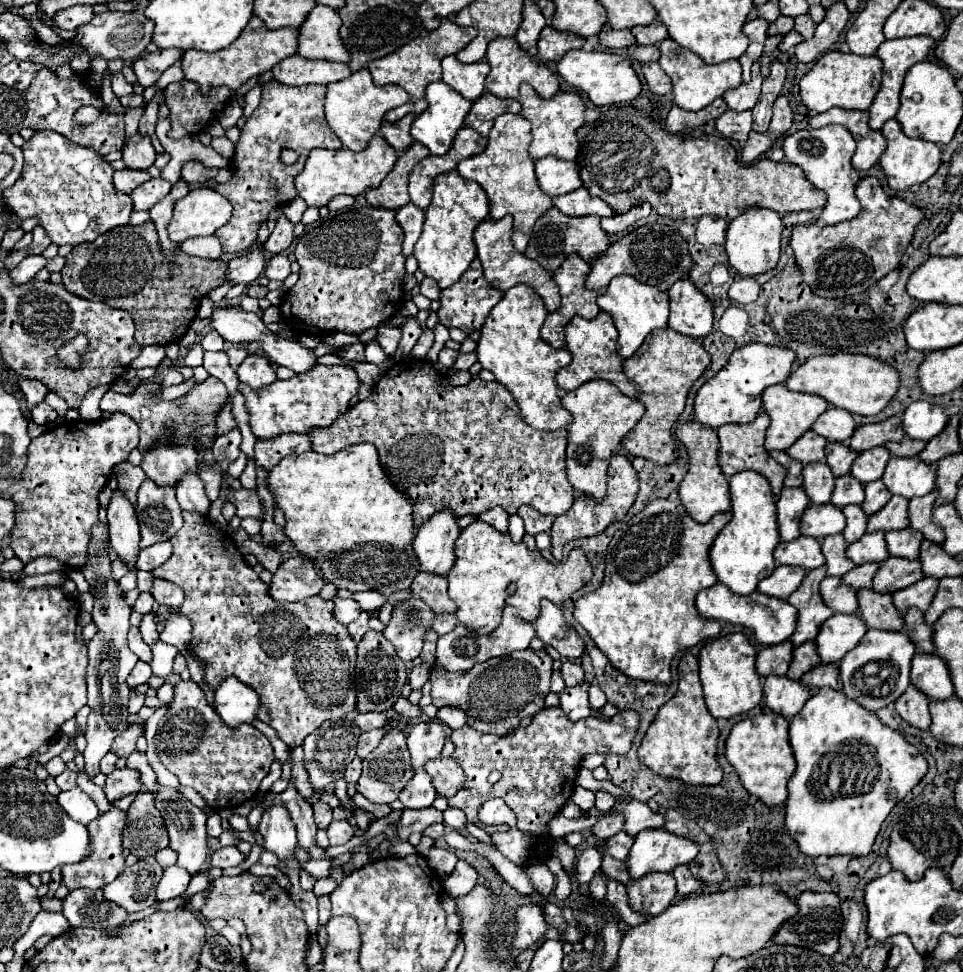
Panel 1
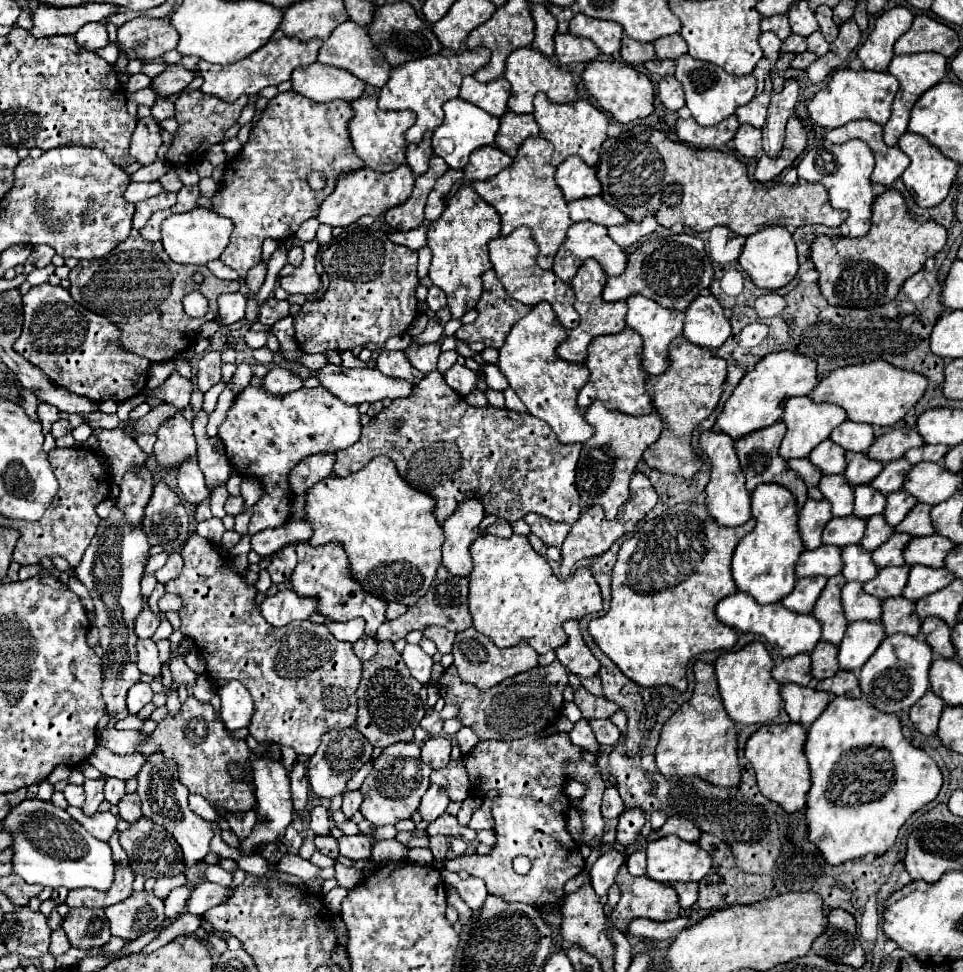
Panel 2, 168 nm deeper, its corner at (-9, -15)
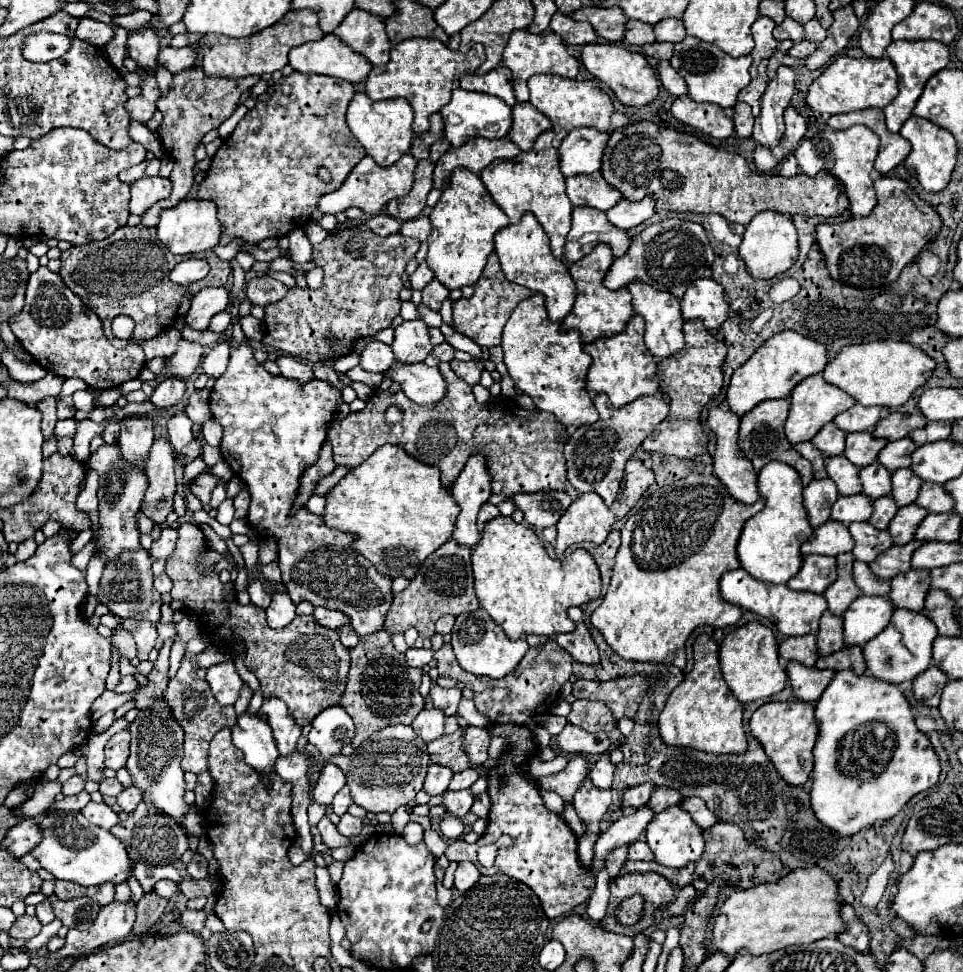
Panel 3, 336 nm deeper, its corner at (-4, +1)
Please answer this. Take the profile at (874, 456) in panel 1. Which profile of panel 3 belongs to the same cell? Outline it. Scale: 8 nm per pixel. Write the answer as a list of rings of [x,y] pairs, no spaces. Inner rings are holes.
[[[902,438],[898,442],[888,442],[880,456],[878,462],[884,464],[884,468],[888,468],[890,472],[898,470],[898,468],[908,468],[910,466],[910,454],[916,450],[916,444],[910,438]]]

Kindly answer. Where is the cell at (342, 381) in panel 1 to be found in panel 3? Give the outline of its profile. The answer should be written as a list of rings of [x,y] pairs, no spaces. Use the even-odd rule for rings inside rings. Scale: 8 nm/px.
[[[230,338],[226,342],[230,344],[230,364],[212,388],[210,410],[212,418],[224,428],[222,458],[248,484],[252,498],[248,510],[250,526],[262,538],[278,538],[282,580],[294,604],[308,600],[314,606],[340,610],[350,616],[350,624],[360,636],[380,630],[392,600],[392,580],[378,574],[364,556],[350,548],[352,534],[328,528],[320,516],[310,514],[306,508],[290,516],[300,476],[316,462],[328,428],[340,404],[344,404],[340,390],[318,378],[300,384],[298,380],[272,376],[252,356],[248,340],[240,346],[232,346]],[[260,452],[268,452],[268,460],[262,460]]]

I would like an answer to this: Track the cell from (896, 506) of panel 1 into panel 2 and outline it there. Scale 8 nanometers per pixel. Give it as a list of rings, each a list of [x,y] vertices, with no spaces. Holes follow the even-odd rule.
[[[917,504],[909,516],[895,528],[895,532],[907,532],[911,536],[929,536],[935,532],[931,520],[931,504]]]

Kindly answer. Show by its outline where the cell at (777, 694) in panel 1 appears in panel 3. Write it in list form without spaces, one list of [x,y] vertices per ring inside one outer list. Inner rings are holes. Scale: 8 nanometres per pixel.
[[[788,662],[786,666],[786,674],[792,686],[792,694],[794,698],[802,700],[802,702],[816,702],[822,692],[826,690],[826,686],[830,684],[830,680],[834,678],[832,670],[816,670],[816,668],[806,668],[800,662]]]

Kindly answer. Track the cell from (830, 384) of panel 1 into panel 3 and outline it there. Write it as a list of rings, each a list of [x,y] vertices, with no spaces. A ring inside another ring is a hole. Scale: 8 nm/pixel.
[[[884,340],[842,348],[838,356],[826,364],[822,376],[826,382],[844,390],[862,406],[898,408],[912,396],[918,386],[926,384],[926,380],[932,376],[934,366],[934,360],[920,348],[914,348],[906,342]]]

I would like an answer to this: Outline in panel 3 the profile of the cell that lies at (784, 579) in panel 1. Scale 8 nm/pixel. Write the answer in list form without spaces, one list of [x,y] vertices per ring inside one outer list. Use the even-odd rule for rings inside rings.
[[[806,556],[800,572],[788,580],[788,588],[822,594],[836,580],[836,560],[828,556]]]

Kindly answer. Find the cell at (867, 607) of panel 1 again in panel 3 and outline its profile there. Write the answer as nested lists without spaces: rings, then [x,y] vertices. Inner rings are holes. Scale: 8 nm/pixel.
[[[910,570],[906,574],[896,576],[892,582],[888,600],[894,608],[904,608],[912,612],[920,612],[924,608],[924,598],[930,586],[930,572],[928,570]]]

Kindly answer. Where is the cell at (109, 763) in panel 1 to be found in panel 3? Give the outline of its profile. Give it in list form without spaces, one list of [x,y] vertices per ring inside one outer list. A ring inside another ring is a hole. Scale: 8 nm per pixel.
[[[104,778],[100,782],[100,792],[104,796],[118,796],[122,790],[124,790],[124,786],[116,778]]]

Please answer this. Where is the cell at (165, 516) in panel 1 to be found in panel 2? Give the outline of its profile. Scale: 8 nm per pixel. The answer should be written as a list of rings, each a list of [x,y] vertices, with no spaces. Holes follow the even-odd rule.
[[[157,482],[145,508],[143,528],[151,544],[161,546],[167,554],[181,550],[189,538],[189,514],[181,498],[165,484]]]

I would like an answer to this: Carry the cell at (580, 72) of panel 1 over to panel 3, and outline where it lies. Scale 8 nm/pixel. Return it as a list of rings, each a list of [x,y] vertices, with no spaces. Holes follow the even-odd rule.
[[[608,42],[586,44],[582,48],[582,64],[594,78],[610,86],[614,96],[626,106],[644,106],[644,104],[650,104],[658,96],[656,74],[640,52],[632,52],[620,44],[608,44]]]

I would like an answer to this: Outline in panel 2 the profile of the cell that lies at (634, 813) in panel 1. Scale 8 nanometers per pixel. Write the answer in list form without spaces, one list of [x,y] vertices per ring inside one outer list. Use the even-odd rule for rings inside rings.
[[[669,818],[665,822],[665,826],[657,832],[651,832],[651,836],[647,840],[663,838],[663,836],[669,836],[669,834],[677,834],[679,838],[689,840],[689,842],[697,842],[701,838],[701,830],[691,820],[687,820],[687,818]]]

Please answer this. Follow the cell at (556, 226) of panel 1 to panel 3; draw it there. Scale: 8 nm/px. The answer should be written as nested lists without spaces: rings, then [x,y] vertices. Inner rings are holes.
[[[588,206],[574,208],[572,228],[566,236],[566,246],[564,246],[564,258],[568,262],[576,262],[600,242],[612,248],[614,258],[624,256],[630,246],[628,234],[612,226],[604,212]]]

